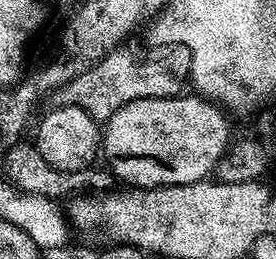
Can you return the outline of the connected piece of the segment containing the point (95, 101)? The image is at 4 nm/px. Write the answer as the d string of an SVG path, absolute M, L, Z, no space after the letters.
M120 47L112 53L106 53L102 59L84 73L69 79L60 89L52 89L45 101L52 109L60 109L66 105L81 107L85 115L97 122L106 123L113 111L125 107L133 99L146 97L174 97L180 92L179 81L159 61L146 61L138 57L128 47Z

